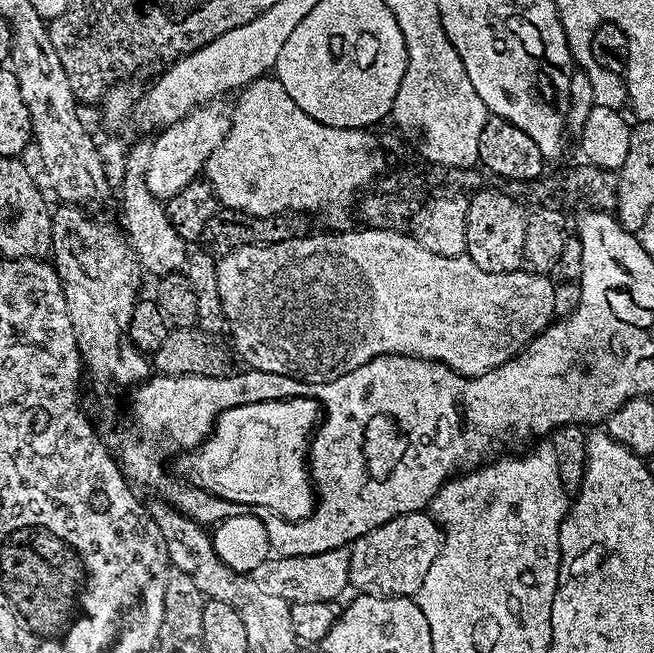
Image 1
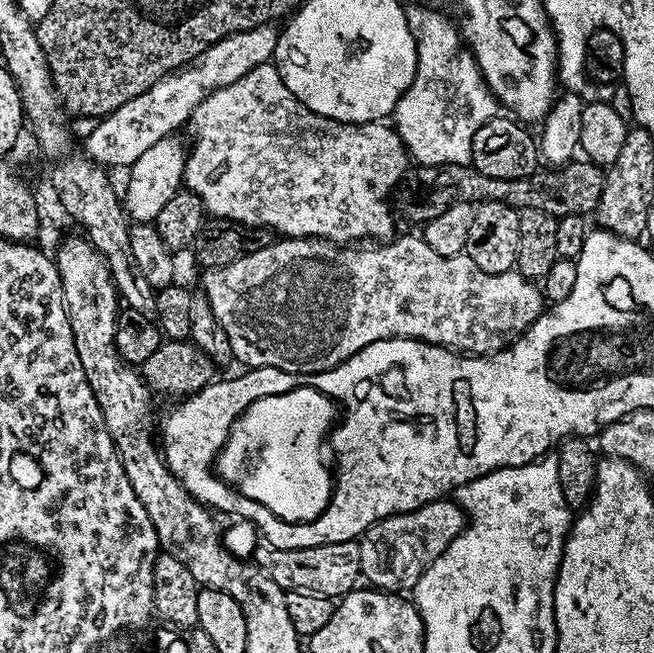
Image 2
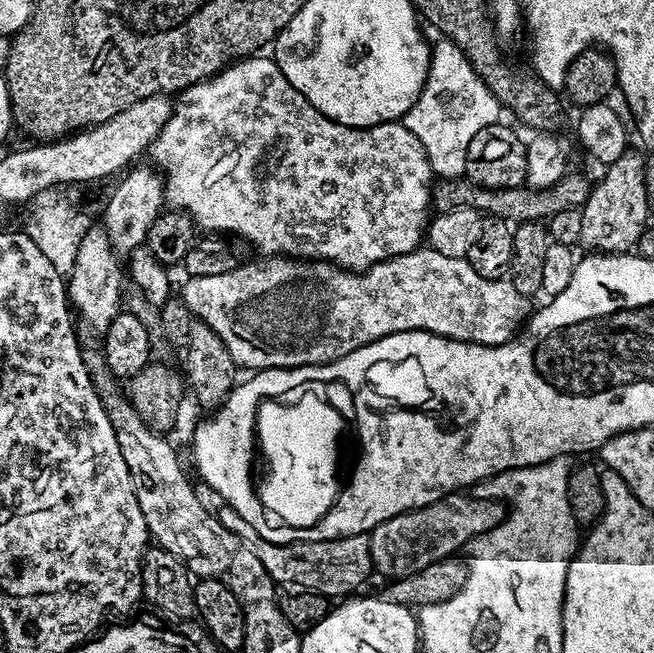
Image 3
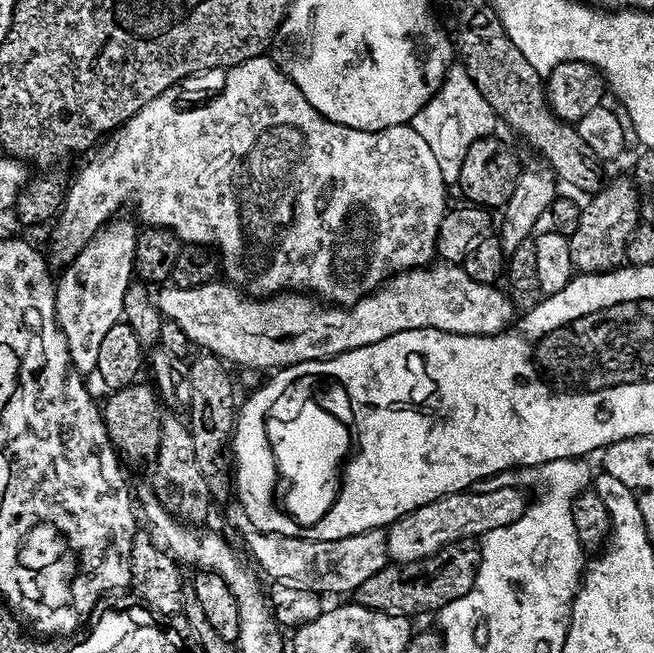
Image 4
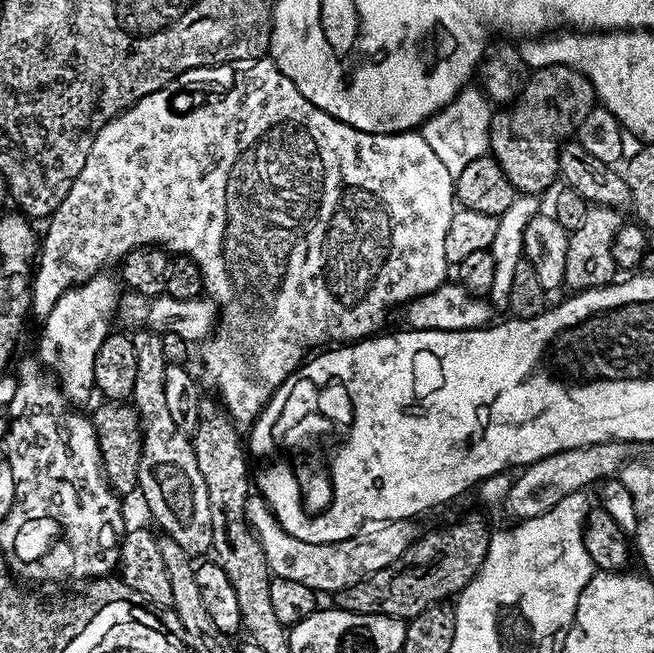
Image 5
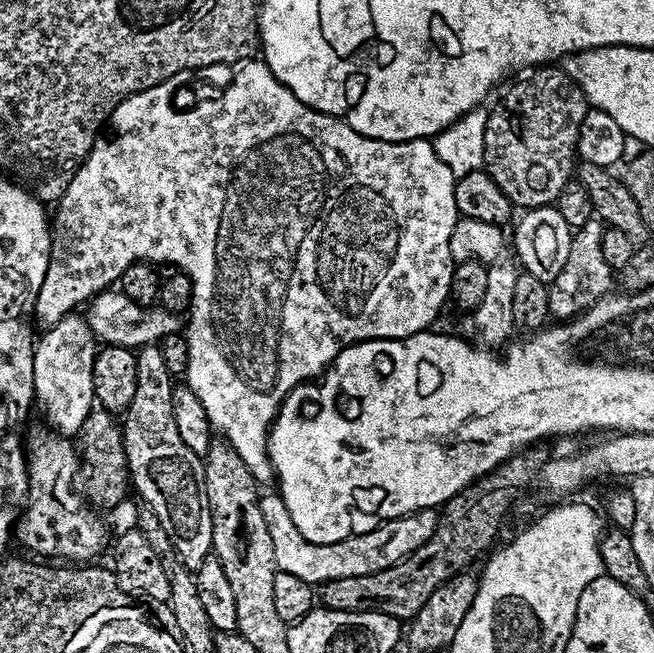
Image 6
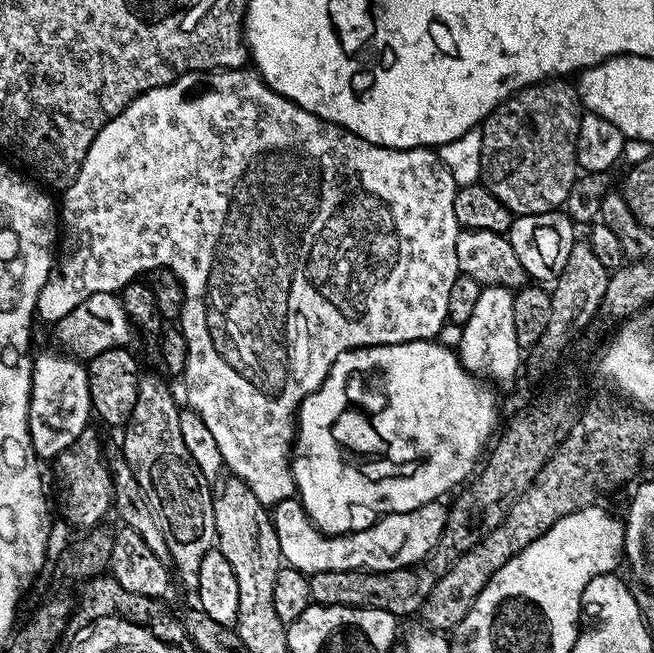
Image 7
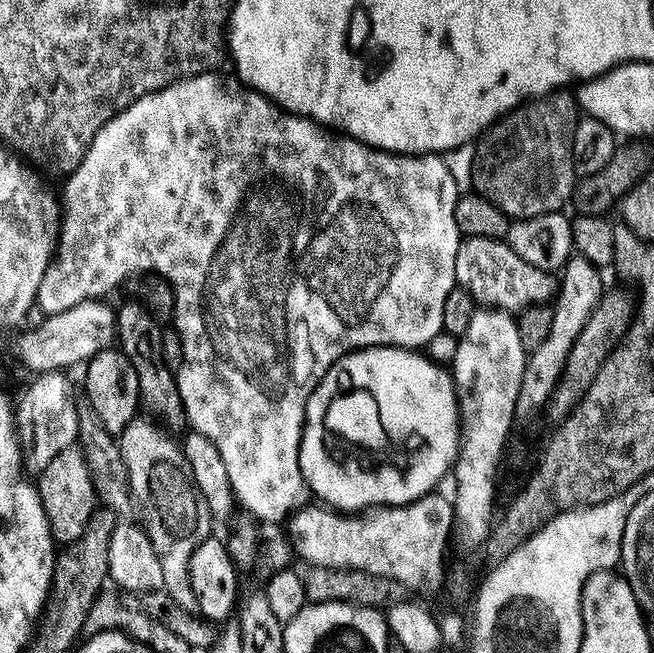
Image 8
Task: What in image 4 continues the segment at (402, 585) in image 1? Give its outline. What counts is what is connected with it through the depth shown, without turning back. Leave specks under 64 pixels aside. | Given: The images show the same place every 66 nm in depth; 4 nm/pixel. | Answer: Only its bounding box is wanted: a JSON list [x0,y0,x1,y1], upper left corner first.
[388,488,526,564]

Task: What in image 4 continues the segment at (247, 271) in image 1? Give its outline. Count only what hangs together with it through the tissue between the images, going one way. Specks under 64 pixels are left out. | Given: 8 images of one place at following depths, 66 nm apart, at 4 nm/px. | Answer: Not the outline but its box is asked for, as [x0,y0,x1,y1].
[154,262,514,370]

